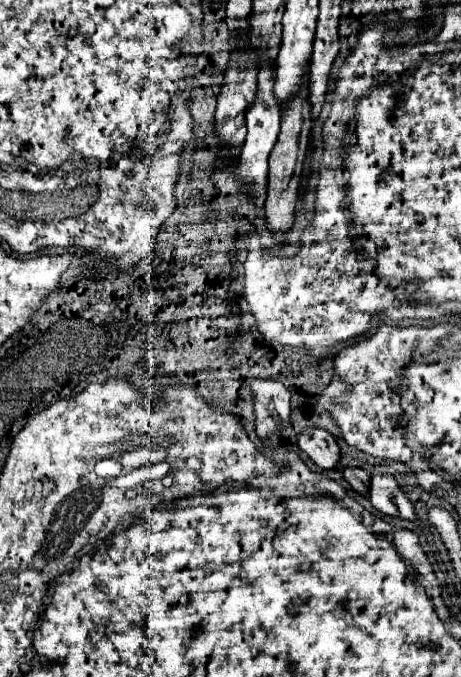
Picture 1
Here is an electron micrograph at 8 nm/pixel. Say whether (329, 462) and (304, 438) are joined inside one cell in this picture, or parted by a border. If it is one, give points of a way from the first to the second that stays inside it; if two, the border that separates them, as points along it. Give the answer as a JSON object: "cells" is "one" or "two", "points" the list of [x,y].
{"cells":"one","points":[[306,446]]}

